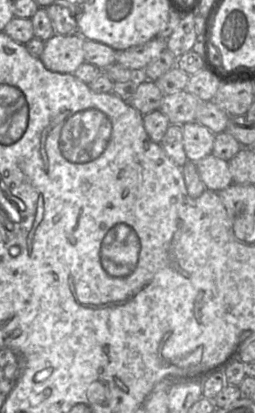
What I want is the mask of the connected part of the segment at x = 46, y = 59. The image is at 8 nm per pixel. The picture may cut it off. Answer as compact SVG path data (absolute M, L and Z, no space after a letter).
M54 34L44 43L40 60L44 66L56 73L74 73L85 62L84 38L79 34Z

